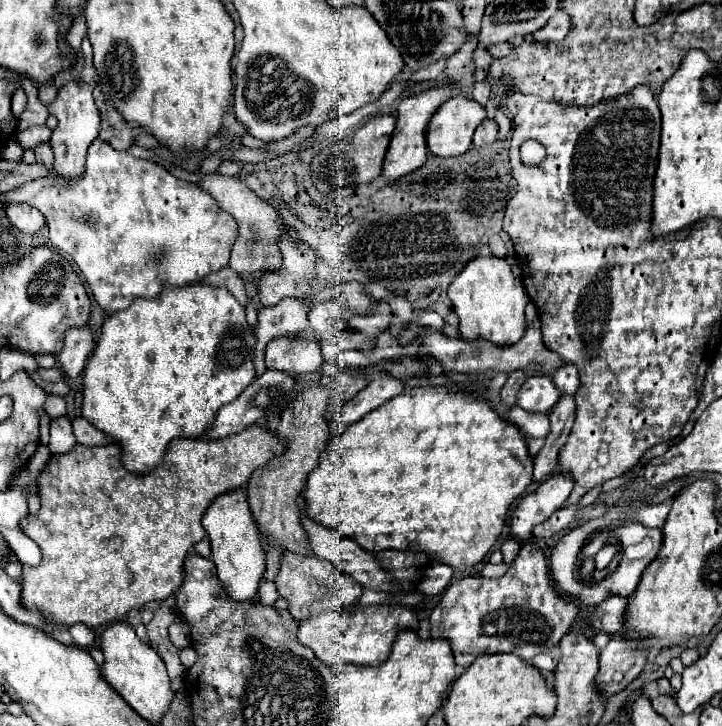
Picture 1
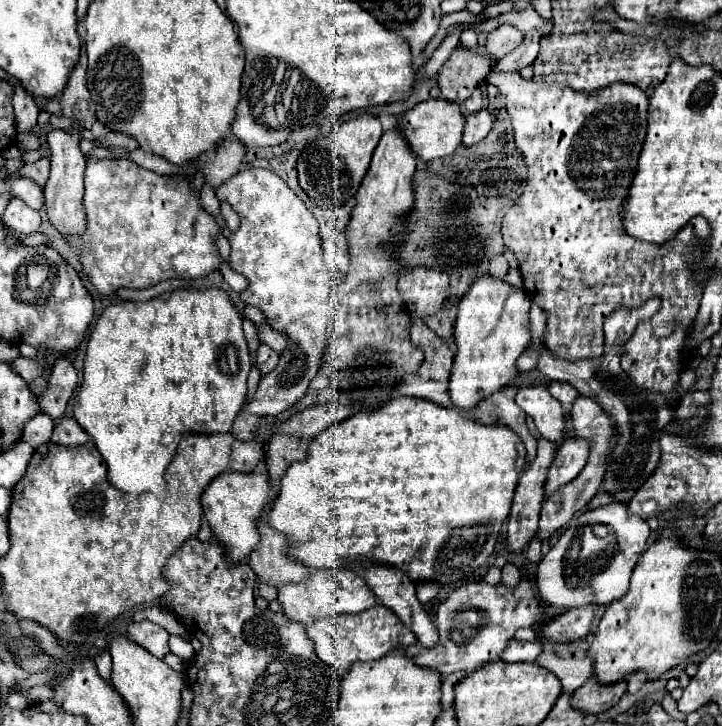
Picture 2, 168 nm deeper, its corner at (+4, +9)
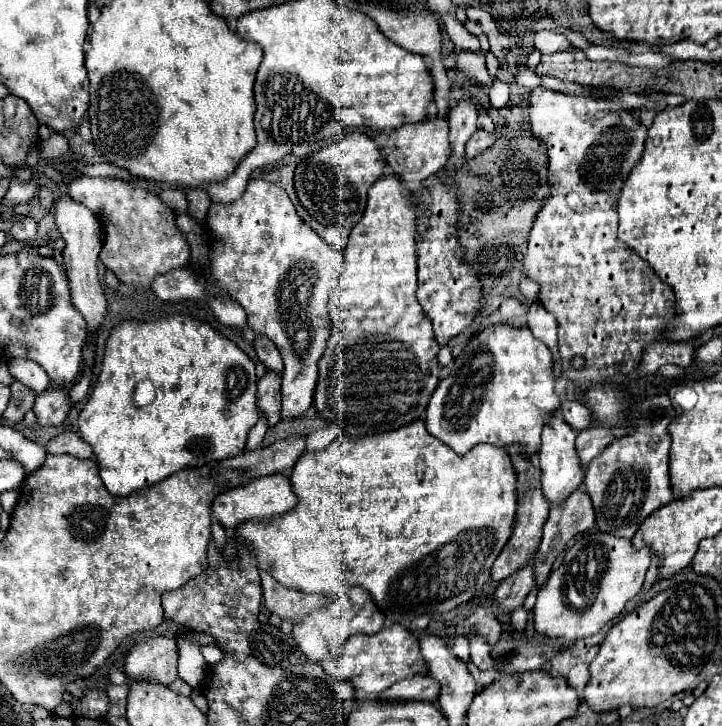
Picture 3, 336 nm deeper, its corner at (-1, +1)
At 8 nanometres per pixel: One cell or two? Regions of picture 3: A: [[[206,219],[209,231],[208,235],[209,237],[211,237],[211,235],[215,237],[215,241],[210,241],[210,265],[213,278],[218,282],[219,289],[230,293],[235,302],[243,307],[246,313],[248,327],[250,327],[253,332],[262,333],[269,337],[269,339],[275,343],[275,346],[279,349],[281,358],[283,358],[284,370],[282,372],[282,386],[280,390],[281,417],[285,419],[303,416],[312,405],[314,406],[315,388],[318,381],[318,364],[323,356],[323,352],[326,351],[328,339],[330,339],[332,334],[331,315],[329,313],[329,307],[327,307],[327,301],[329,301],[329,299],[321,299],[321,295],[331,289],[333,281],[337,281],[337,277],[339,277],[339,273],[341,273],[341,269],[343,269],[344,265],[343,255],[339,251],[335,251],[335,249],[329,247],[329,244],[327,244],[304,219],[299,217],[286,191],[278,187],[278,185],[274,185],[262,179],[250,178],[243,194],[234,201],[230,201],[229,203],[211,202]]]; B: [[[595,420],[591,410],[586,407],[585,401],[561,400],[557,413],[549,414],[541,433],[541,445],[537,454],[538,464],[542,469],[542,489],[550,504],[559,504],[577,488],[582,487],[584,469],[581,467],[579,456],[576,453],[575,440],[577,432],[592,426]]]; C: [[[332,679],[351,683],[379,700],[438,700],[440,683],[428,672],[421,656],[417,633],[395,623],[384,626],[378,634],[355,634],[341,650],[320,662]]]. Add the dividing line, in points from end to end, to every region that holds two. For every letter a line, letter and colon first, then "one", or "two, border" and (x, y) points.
A: one
B: two, border (557, 412), (567, 423), (576, 432)
C: two, border (427, 672), (419, 672), (401, 678), (393, 682), (377, 696)

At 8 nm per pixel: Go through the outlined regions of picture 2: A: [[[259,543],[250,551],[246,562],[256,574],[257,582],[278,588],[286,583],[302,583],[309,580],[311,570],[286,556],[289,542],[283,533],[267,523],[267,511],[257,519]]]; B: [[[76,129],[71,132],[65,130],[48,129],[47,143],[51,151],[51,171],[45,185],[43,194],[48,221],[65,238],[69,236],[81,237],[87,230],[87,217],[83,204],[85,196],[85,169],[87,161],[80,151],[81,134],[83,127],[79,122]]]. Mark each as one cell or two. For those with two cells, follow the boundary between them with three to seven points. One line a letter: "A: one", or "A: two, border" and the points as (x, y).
A: one
B: one

